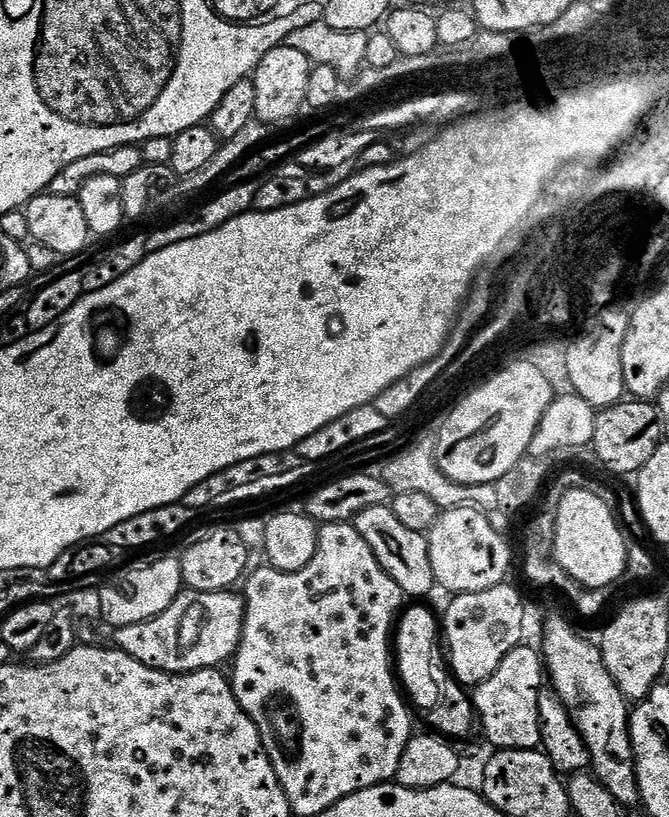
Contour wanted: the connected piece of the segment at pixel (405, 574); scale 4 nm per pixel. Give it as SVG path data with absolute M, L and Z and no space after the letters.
M383 504L362 510L356 515L354 523L358 534L366 538L366 546L374 550L374 558L378 558L382 570L386 570L386 574L390 574L390 578L398 582L405 597L428 596L432 588L437 587L434 566L430 566L430 550L425 533L402 526L402 522L398 522L398 517L393 514L391 507Z

